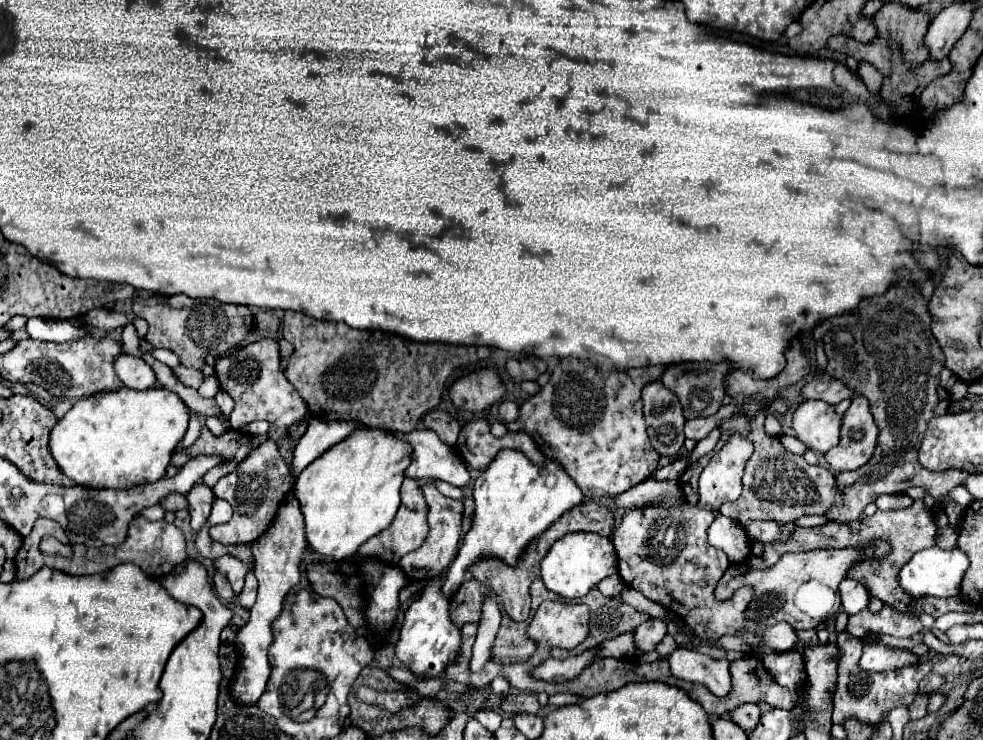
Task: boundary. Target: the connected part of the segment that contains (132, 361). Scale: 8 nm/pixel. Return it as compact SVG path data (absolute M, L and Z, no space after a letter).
M121 354L115 360L115 372L131 390L147 390L155 386L155 374L141 358Z

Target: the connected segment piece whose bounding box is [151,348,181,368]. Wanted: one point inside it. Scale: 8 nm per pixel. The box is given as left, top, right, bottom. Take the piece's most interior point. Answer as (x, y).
(166, 356)

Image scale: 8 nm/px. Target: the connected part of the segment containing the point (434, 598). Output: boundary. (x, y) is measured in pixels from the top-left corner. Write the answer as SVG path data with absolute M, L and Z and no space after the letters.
M437 578L429 580L421 596L407 608L405 620L401 626L399 640L395 644L395 656L403 662L409 672L417 678L435 678L445 672L461 654L461 630L449 618L449 602L441 594L441 584Z

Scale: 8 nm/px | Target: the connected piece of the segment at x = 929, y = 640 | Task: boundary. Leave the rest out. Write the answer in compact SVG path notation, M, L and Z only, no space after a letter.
M931 631L926 633L923 643L929 645L929 648L940 654L947 654L947 644L940 641Z

